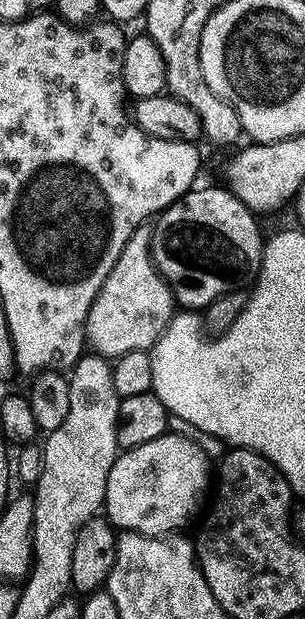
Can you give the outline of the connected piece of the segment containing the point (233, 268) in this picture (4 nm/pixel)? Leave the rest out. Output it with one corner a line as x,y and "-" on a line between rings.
217,185
194,187
184,193
174,205
162,209
151,225
149,250
161,278
169,284
173,300
182,310
204,311
225,293
244,286
244,281
256,278
261,268
261,254
266,238
261,237
258,214
248,209
228,187

